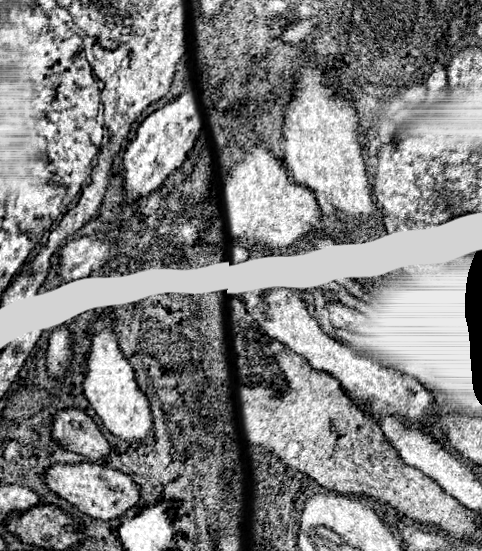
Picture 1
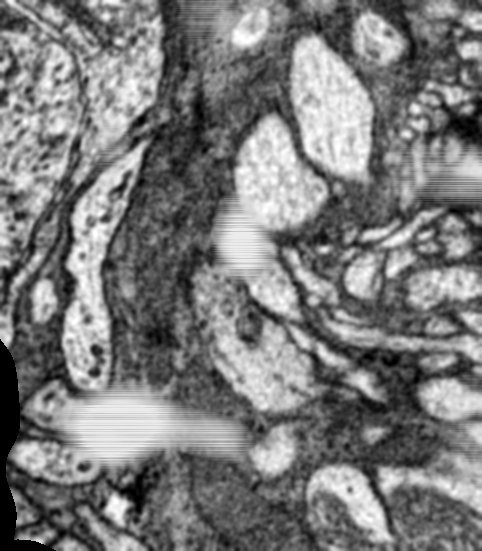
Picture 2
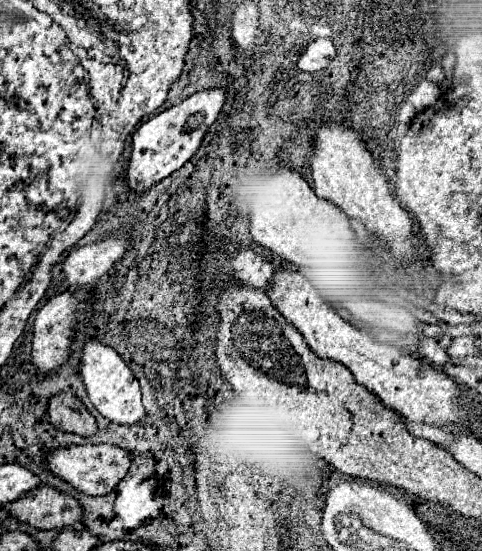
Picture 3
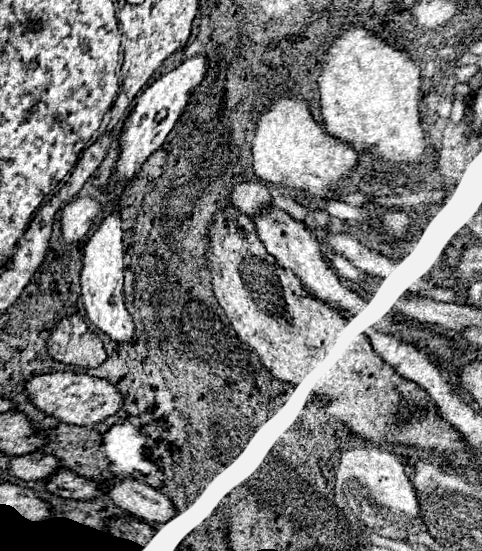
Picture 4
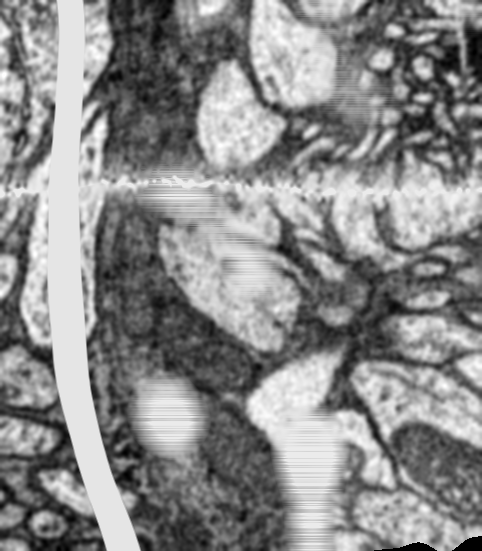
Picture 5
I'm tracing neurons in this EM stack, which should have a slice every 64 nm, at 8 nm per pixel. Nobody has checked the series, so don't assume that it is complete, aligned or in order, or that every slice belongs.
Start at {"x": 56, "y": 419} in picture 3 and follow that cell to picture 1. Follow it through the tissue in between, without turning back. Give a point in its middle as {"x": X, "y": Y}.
{"x": 75, "y": 431}

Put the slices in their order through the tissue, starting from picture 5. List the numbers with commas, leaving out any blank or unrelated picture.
5, 2, 4, 1, 3

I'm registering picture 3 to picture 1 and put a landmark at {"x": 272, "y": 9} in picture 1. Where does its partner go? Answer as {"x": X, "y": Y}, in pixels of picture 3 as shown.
{"x": 290, "y": 34}

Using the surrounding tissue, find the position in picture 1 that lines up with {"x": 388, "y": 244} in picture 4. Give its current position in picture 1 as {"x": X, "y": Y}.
{"x": 356, "y": 301}

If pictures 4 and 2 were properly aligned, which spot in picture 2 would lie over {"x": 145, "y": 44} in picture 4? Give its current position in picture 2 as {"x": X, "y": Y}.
{"x": 112, "y": 113}

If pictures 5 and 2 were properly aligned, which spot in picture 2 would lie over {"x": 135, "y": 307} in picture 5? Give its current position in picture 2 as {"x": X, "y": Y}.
{"x": 157, "y": 358}

